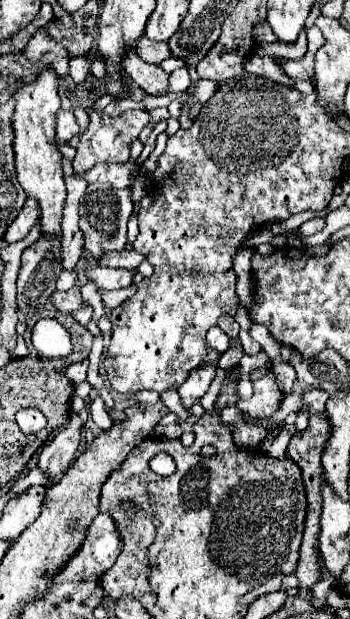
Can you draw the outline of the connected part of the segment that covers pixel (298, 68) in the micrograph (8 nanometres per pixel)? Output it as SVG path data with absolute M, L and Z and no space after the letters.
M317 28L311 30L311 46L309 52L301 58L301 60L289 60L289 58L279 58L281 60L281 70L289 76L289 80L293 82L301 82L301 80L313 80L315 78L315 48L321 44L321 36L319 32L315 34Z

